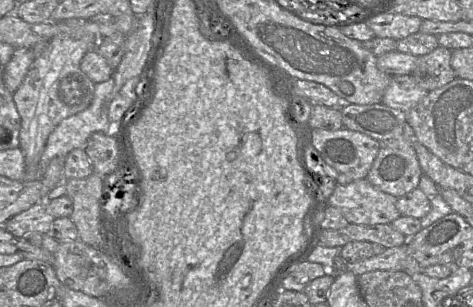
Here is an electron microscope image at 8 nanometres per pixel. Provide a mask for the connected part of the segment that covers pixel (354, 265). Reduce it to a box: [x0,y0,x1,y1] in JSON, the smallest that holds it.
[346,243,424,276]

